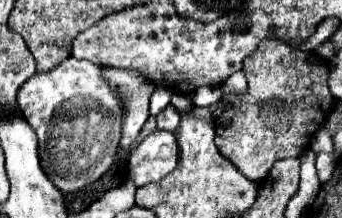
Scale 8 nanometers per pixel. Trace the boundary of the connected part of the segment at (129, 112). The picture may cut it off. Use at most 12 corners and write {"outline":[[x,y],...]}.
{"outline":[[101,68],[123,104],[121,146],[149,118],[151,86],[139,70]]}

